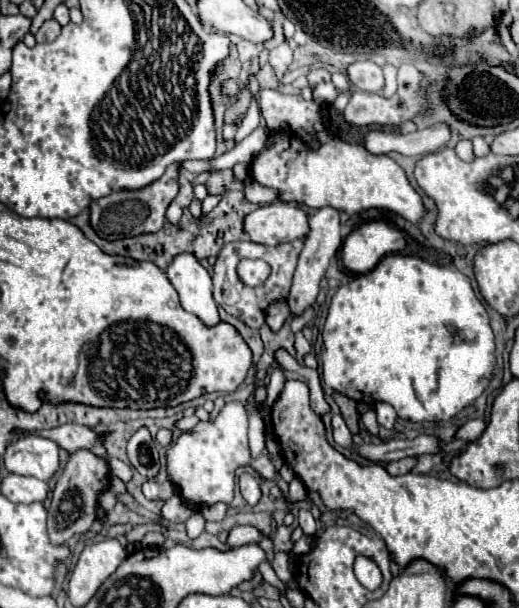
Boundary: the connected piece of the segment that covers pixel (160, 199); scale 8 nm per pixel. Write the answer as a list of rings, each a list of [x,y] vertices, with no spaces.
[[[173,163],[173,165],[169,165],[169,169],[165,171],[165,175],[161,179],[147,185],[145,189],[111,193],[109,197],[101,197],[99,201],[93,201],[93,205],[91,205],[93,229],[101,237],[111,239],[111,241],[121,239],[121,237],[135,237],[137,233],[159,231],[161,225],[165,223],[165,209],[169,207],[169,203],[175,199],[175,195],[179,191],[179,183],[177,183],[179,169],[181,169],[181,163]]]

